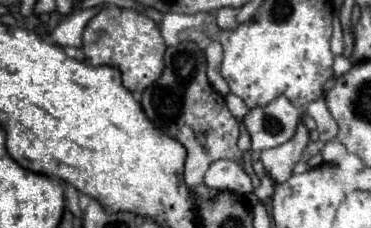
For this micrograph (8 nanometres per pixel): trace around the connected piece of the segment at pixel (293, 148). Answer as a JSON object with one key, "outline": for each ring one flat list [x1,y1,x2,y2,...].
{"outline":[[302,114,294,138,290,138,286,144,282,144,278,148,270,148,270,150,262,152,262,164,270,172,272,180,282,182,282,180,286,180,286,176,292,174,294,164,302,158,302,152,308,146,308,140,310,140,308,134,314,126,316,126,314,120,308,114]]}

